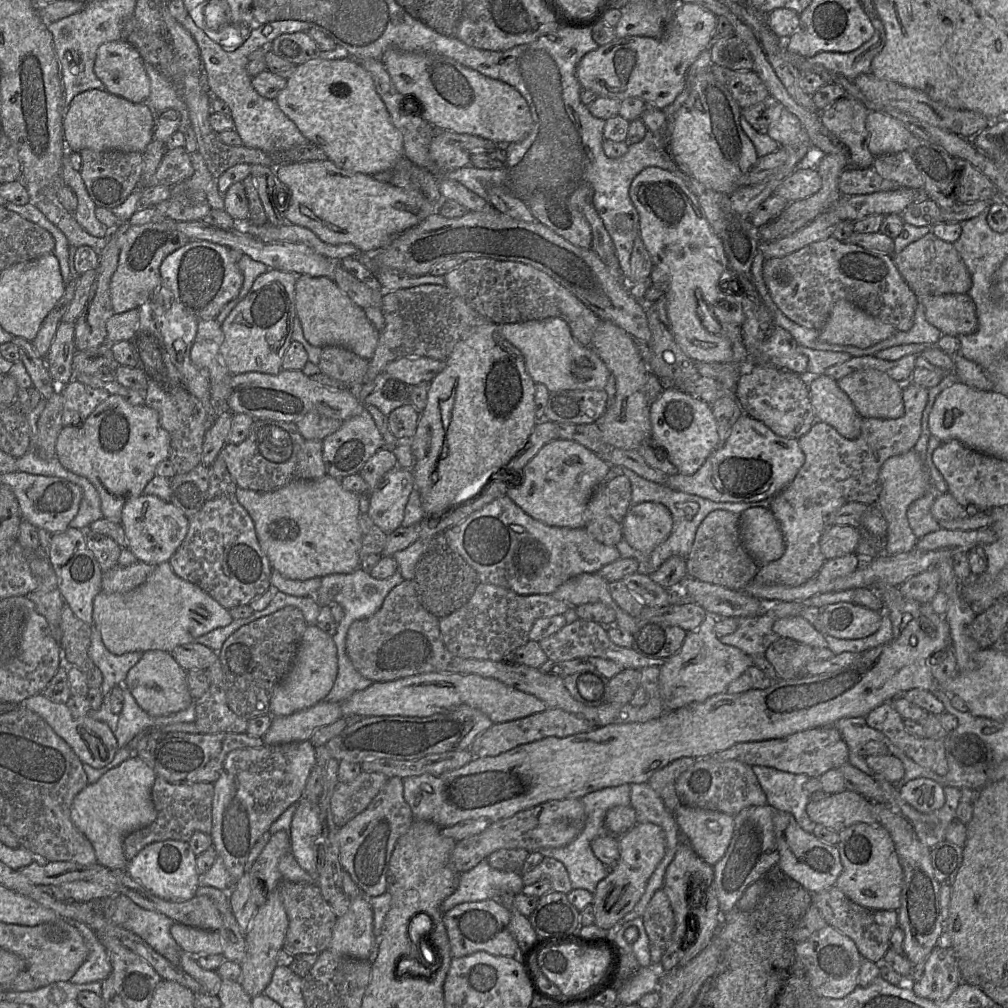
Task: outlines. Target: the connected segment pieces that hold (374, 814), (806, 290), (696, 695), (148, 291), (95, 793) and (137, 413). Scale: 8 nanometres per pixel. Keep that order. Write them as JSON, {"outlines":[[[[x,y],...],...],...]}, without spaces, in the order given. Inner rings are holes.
{"outlines":[[[[392,777],[364,811],[339,827],[341,866],[368,898],[387,891],[387,871],[392,852],[398,839],[408,831],[413,821],[413,813],[403,795],[403,779]]],[[[833,236],[811,243],[786,256],[766,259],[763,278],[777,307],[795,323],[815,330],[822,329],[837,301],[847,300],[871,316],[892,324],[897,330],[907,331],[913,326],[914,313],[919,303],[917,296],[896,268],[892,255],[846,244]]],[[[706,613],[699,628],[688,632],[681,649],[659,667],[660,695],[667,711],[690,703],[699,703],[725,692],[726,688],[753,665],[751,656],[737,647],[723,644],[715,633],[718,616]]],[[[165,218],[159,223],[148,223],[141,226],[130,226],[123,234],[119,261],[110,282],[110,297],[114,314],[137,309],[150,301],[152,295],[161,286],[160,265],[175,250],[188,244],[190,240],[181,233],[177,222]]],[[[132,755],[75,796],[71,805],[71,821],[91,842],[98,864],[112,871],[126,871],[128,861],[124,855],[124,839],[130,833],[151,825],[157,818],[151,794],[155,778],[152,768]]],[[[111,394],[101,402],[82,424],[63,426],[56,442],[56,457],[61,465],[94,485],[100,497],[103,516],[117,523],[121,523],[124,504],[130,498],[143,494],[145,486],[156,475],[157,465],[168,459],[169,454],[170,435],[161,427],[157,411],[146,405],[131,405],[118,394]]]]}

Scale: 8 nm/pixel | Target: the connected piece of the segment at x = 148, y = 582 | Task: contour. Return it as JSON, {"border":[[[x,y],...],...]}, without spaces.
{"border":[[[169,562],[156,565],[142,584],[128,592],[97,594],[92,617],[105,647],[114,655],[149,650],[171,653],[175,647],[195,642],[197,637],[233,621],[228,609],[197,585],[177,576]]]}

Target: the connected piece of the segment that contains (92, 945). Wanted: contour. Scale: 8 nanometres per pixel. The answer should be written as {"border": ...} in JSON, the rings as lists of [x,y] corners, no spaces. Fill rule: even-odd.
{"border":[[[72,922],[81,932],[88,947],[88,956],[70,981],[74,984],[101,982],[112,973],[112,965],[105,947],[84,923]]]}

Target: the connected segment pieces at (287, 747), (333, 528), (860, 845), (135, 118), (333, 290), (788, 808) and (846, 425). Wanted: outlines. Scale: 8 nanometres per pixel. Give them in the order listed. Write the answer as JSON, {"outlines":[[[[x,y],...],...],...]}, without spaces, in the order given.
{"outlines":[[[[310,740],[235,749],[227,754],[221,774],[213,783],[210,835],[212,847],[222,858],[232,887],[248,870],[247,858],[255,843],[288,807],[303,797],[315,764],[315,747]]],[[[328,475],[316,480],[296,479],[270,492],[237,487],[235,494],[254,523],[259,545],[272,569],[284,577],[307,580],[334,573],[347,574],[360,567],[362,533],[358,522],[359,496],[345,490],[340,479]]],[[[879,822],[876,824],[856,823],[838,833],[837,844],[843,870],[835,887],[850,900],[871,910],[895,910],[901,905],[904,881],[895,844],[890,833]]],[[[87,90],[76,95],[64,115],[63,135],[68,150],[119,150],[143,153],[153,139],[155,114],[145,103],[133,103],[101,90]]],[[[299,275],[295,282],[295,313],[305,339],[314,347],[342,346],[370,360],[376,349],[379,331],[369,322],[364,309],[357,306],[331,279]]],[[[758,765],[752,766],[752,770],[766,795],[767,804],[775,810],[790,813],[804,831],[813,833],[815,823],[806,811],[811,794],[804,788],[810,777]]],[[[821,374],[809,377],[808,383],[815,419],[831,425],[847,439],[858,438],[863,417],[837,381]]]]}

